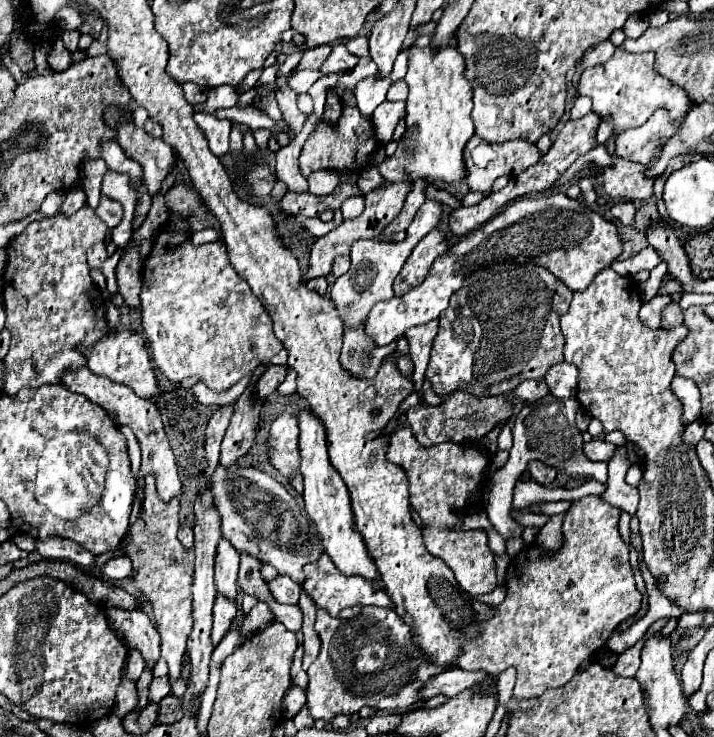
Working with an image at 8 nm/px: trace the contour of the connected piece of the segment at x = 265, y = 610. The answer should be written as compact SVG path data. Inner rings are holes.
M257 603L247 615L245 615L245 619L243 619L243 623L241 623L241 637L251 637L253 633L257 633L257 631L261 631L261 629L265 629L265 625L267 623L271 623L273 621L273 615L271 615L271 611L269 611L269 607L265 607L265 603Z

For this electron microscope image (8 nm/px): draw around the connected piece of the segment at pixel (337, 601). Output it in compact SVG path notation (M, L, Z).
M321 555L315 563L307 563L303 567L305 581L301 583L303 591L313 597L313 603L319 609L325 609L331 617L339 617L339 613L345 607L355 607L355 605L377 605L377 607L393 607L391 599L387 597L383 585L373 585L373 581L365 581L363 577L345 577L339 573L339 569L329 561L329 557Z

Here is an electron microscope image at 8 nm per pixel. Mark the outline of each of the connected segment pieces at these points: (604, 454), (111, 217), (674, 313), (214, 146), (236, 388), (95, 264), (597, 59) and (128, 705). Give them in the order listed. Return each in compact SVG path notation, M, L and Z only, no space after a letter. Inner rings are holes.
M593 439L593 441L585 443L583 449L585 449L585 455L587 455L591 461L605 461L605 463L607 463L607 461L615 455L615 451L617 451L617 447L615 447L613 443L607 443L607 441L603 441L603 439Z
M101 195L101 201L99 201L99 207L95 209L95 215L101 221L105 221L107 227L113 229L121 221L123 209L121 209L121 205L117 205L117 201L109 201L105 195Z
M677 303L667 305L665 307L665 313L661 315L661 327L663 329L673 329L679 323L683 323L683 311L681 311L681 307Z
M195 113L197 125L203 129L209 141L209 149L217 155L223 157L229 149L229 133L231 133L231 123L227 119L215 119L209 113Z
M253 372L249 373L237 382L233 387L225 391L213 391L207 387L203 382L194 385L190 390L193 393L194 398L201 404L219 405L225 406L230 405L245 391L249 381L251 380Z
M99 241L97 245L93 245L93 249L89 249L87 253L87 263L89 263L89 269L93 271L101 271L103 263L107 261L107 251L105 251L105 243Z
M607 39L607 41L603 41L601 45L595 45L595 47L591 47L589 51L585 51L583 53L583 61L577 65L577 73L581 73L583 69L587 69L587 67L593 67L593 65L599 65L599 63L605 63L605 61L609 61L611 57L613 57L613 51L615 51L615 47L613 47L613 43Z
M123 679L121 685L119 685L119 689L117 689L113 713L117 713L117 717L125 717L125 713L129 713L129 709L135 709L137 703L139 703L139 697L137 697L135 681Z

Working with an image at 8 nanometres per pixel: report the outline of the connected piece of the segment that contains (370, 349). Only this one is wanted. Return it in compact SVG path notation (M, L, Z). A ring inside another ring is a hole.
M363 325L357 329L345 329L343 349L341 349L341 365L351 371L355 377L373 377L383 363L383 357L396 350L396 341L385 349L377 349L369 337L365 339Z

